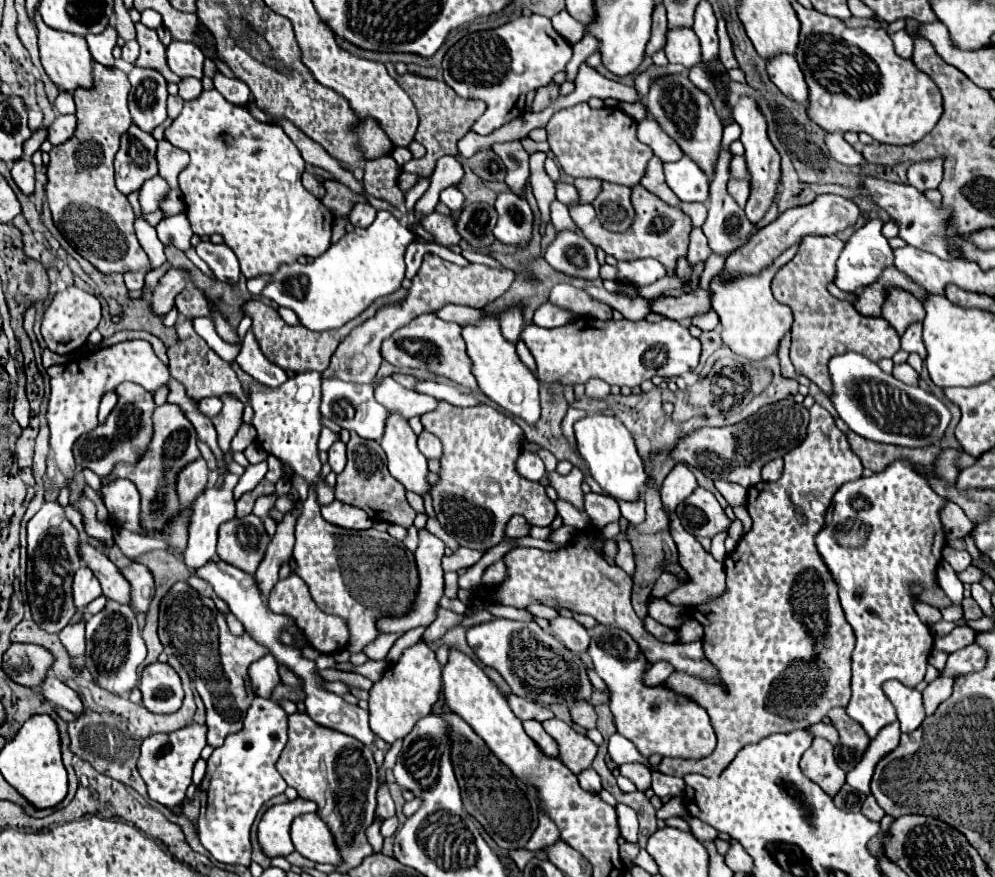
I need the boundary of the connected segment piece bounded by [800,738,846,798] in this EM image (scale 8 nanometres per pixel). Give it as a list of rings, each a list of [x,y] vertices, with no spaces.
[[[814,738],[812,746],[800,760],[800,770],[832,798],[838,794],[846,778],[834,760],[834,746],[824,738]]]

